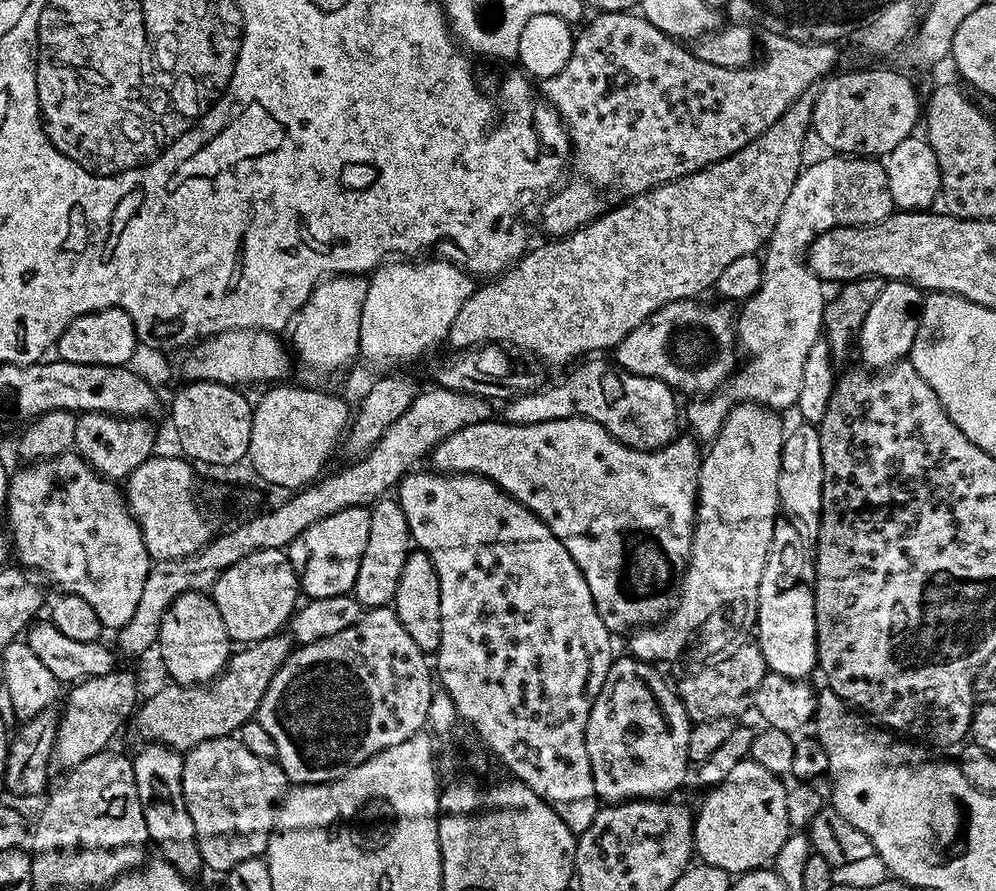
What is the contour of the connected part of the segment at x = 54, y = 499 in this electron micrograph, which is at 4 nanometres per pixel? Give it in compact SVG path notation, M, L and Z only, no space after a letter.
M75 451L64 452L60 456L51 456L49 460L37 463L35 466L20 467L24 468L18 469L17 472L15 469L8 481L8 507L6 509L6 515L8 515L6 532L10 537L10 548L14 553L15 563L25 570L31 570L33 573L41 572L42 575L49 576L60 587L61 593L83 598L93 608L94 614L98 614L105 629L118 630L122 626L126 626L126 622L130 622L130 618L134 618L134 609L138 607L138 598L142 594L142 586L146 583L146 574L150 567L150 557L146 550L146 542L142 538L140 523L134 519L132 511L128 509L128 501L121 485L95 472Z

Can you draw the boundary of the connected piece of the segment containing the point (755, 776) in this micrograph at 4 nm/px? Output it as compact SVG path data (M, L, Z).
M745 758L704 800L694 816L696 843L694 852L703 863L718 866L729 874L754 872L771 865L782 842L790 835L786 818L788 788L781 777L762 770L758 762Z

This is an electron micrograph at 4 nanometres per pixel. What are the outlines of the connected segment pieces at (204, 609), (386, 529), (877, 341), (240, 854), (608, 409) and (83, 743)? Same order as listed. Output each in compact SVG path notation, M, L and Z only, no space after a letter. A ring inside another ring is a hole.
M202 592L182 594L168 607L162 618L158 653L164 659L164 668L178 684L206 684L219 676L228 665L228 657L234 651L228 638L226 622L218 614L218 606L211 595Z
M381 497L369 509L370 529L359 560L358 575L352 595L363 609L382 608L395 601L398 580L401 577L402 566L412 548L409 534L409 523L399 501L393 497Z
M889 280L885 283L882 294L874 306L866 314L866 322L862 322L862 330L858 341L858 356L865 360L867 367L872 370L883 370L901 363L911 353L920 324L914 324L912 308L918 311L924 309L925 293L908 280Z
M235 735L210 738L210 742L202 742L183 753L183 758L182 790L186 798L186 810L190 810L190 818L194 822L194 834L198 838L198 850L204 859L204 868L213 868L220 874L226 874L238 866L238 862L246 862L246 858L264 856L272 832L276 829L280 805L290 791L288 775L279 763L258 758L258 754L246 750L246 746L242 746Z
M588 358L575 365L562 382L550 388L543 387L535 392L521 393L504 405L503 419L509 424L537 424L542 421L554 421L558 418L584 417L598 422L620 444L640 451L656 451L671 443L678 434L678 404L675 389L660 379L632 372L608 370L604 358Z
M117 670L110 674L95 676L89 680L81 680L67 689L68 701L64 704L64 712L59 713L60 725L56 731L56 750L54 760L64 770L71 770L86 758L105 751L108 744L120 732L124 723L133 719L141 699L136 689L136 676L132 672Z

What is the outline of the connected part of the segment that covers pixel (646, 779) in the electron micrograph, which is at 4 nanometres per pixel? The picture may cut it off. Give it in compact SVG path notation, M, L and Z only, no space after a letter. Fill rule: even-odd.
M631 654L613 659L610 670L606 674L606 682L602 682L602 690L598 698L594 698L594 706L588 715L586 722L586 754L590 758L590 770L594 778L594 790L597 797L604 802L623 802L625 800L650 800L653 798L668 798L684 784L684 779L690 776L690 761L688 758L688 747L690 746L690 730L693 723L689 720L686 710L682 706L677 689L668 685L668 680L659 672L655 663L646 660L637 660Z

